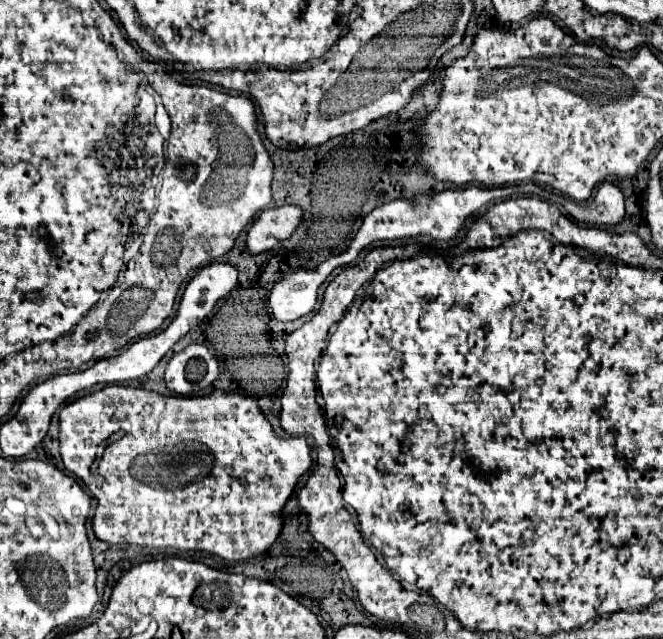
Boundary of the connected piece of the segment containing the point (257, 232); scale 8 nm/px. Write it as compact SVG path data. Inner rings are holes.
M295 205L265 209L247 231L243 251L247 255L261 255L269 251L279 241L287 239L295 231L295 227L301 223L301 219L303 219L303 211Z

